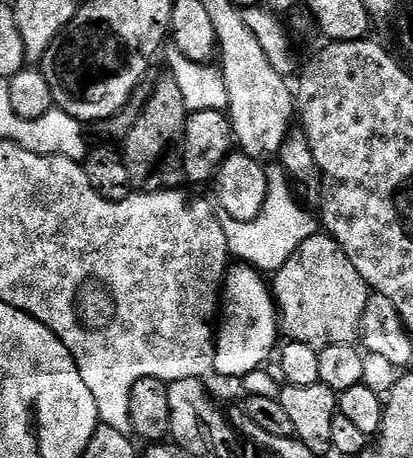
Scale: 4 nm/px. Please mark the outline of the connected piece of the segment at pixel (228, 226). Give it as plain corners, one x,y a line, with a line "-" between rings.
270,164
267,172
269,190
267,191
267,203
263,205
261,214
250,221
236,221
222,216
221,226
227,235
230,254
238,262
260,269
262,274
272,275
277,272
279,267
283,267
283,263
287,263
287,259
291,259
291,255
295,255
295,251
299,247
299,243
303,243
303,239
311,239
314,233
318,232
319,221
297,200
282,165

